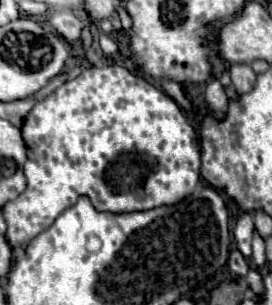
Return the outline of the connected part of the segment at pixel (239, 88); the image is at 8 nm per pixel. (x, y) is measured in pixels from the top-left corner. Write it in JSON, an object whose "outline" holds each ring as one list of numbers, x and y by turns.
{"outline":[[232,64,230,66,230,76,232,76,232,84,236,88,236,92,250,92,254,82,256,82,256,74,248,64]]}

